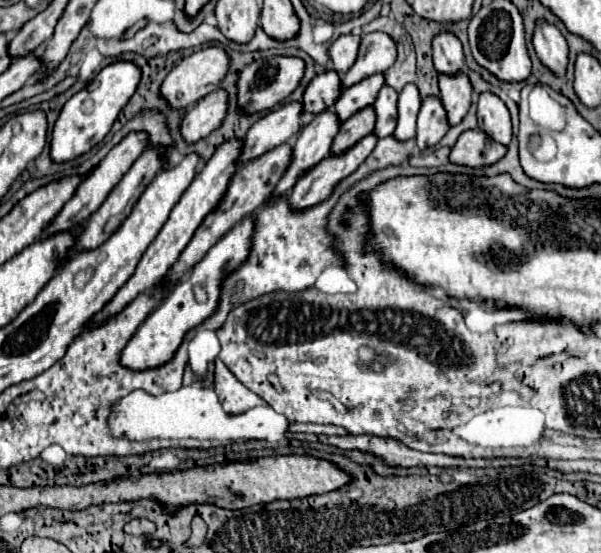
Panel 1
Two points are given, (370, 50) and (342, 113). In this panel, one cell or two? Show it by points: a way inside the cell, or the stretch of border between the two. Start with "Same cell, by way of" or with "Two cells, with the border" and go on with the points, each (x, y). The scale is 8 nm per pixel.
Two cells, with the border (342, 90), (349, 89), (355, 83), (359, 83), (359, 81), (371, 77), (371, 75), (383, 74)

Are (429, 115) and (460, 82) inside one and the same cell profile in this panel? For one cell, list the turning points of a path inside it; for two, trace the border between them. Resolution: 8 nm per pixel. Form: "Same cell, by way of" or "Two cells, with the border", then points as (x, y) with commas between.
Two cells, with the border (440, 96), (441, 101), (443, 102), (443, 107), (447, 112), (447, 121), (449, 122), (450, 127)

